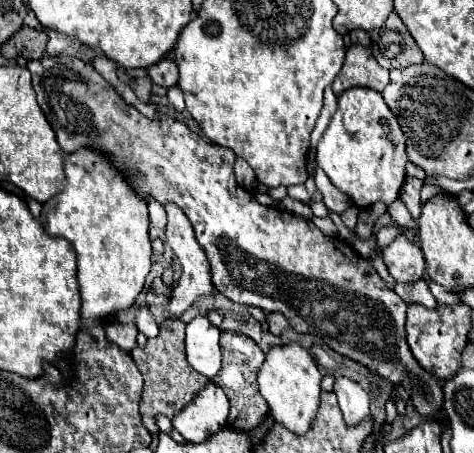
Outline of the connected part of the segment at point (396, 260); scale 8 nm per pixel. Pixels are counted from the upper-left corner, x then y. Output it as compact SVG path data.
M405 237L393 239L387 247L381 249L381 255L395 283L419 281L425 273L425 259L421 247Z

